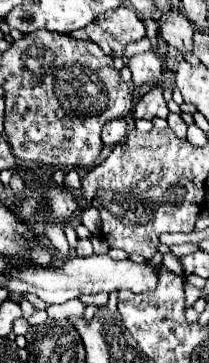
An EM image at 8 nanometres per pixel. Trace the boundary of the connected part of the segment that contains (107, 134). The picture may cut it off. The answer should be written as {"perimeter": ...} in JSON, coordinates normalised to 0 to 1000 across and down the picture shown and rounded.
{"perimeter":[[[522,333],[522,344],[502,344],[502,355],[483,366],[493,399],[502,405],[550,405],[550,399],[589,394],[598,388],[598,355],[608,355],[598,333]]]}

